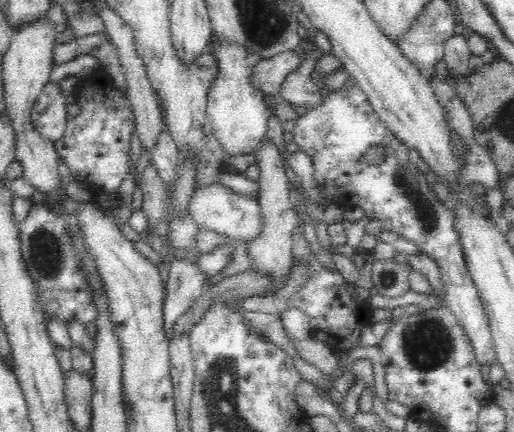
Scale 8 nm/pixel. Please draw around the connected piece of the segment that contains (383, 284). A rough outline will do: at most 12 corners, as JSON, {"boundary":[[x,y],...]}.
{"boundary":[[394,259],[372,263],[372,286],[395,298],[409,292],[412,268]]}

